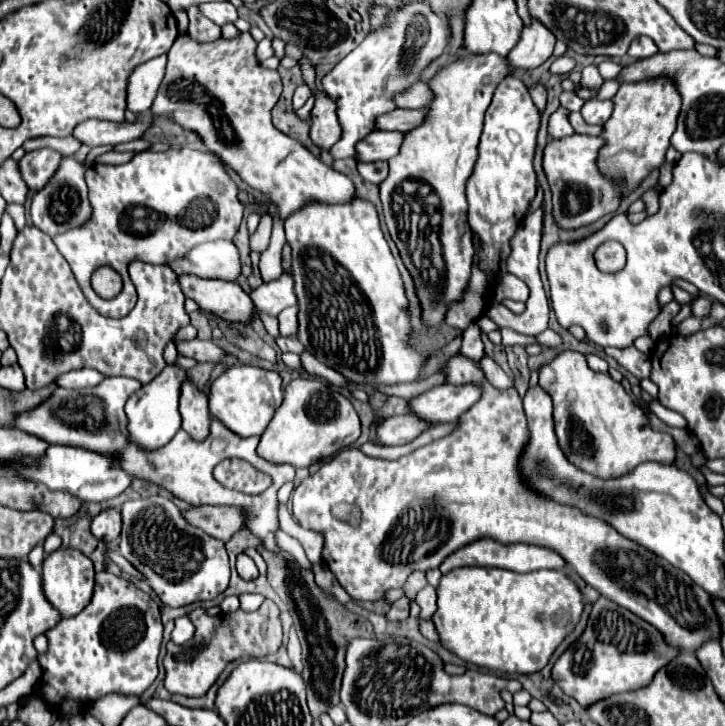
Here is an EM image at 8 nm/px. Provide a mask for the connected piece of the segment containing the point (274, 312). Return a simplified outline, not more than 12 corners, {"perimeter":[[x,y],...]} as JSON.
{"perimeter":[[288,272],[250,292],[258,310],[278,316],[296,306]]}

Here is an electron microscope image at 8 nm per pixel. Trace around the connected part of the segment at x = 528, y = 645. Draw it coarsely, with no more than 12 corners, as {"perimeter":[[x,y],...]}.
{"perimeter":[[560,570],[444,574],[432,622],[466,662],[538,672],[584,608]]}

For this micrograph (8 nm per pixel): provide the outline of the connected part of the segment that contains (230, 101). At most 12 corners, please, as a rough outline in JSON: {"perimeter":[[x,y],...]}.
{"perimeter":[[178,36],[152,104],[276,208],[354,182],[270,122],[256,40]]}

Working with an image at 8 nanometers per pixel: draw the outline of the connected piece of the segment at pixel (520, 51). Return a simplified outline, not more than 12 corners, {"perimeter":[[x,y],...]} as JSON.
{"perimeter":[[540,20],[524,26],[508,52],[514,68],[552,56],[556,36]]}

